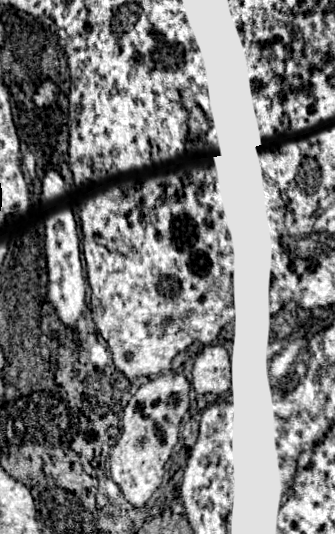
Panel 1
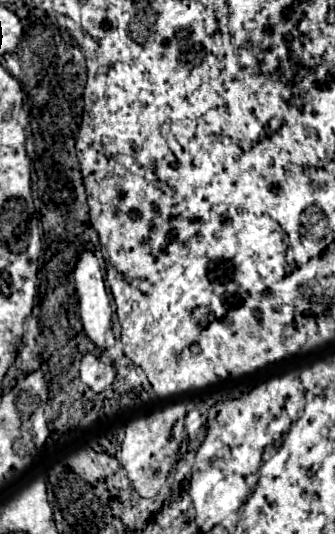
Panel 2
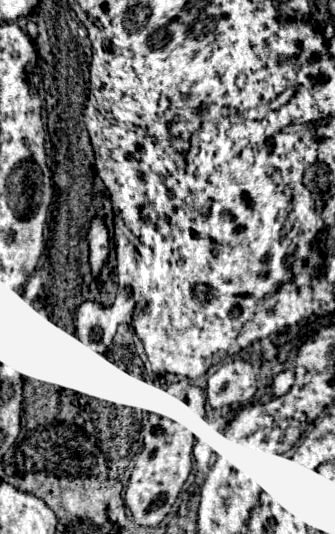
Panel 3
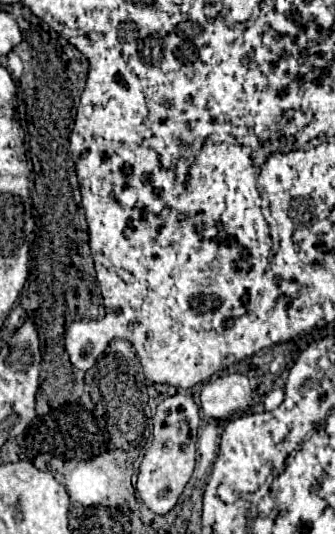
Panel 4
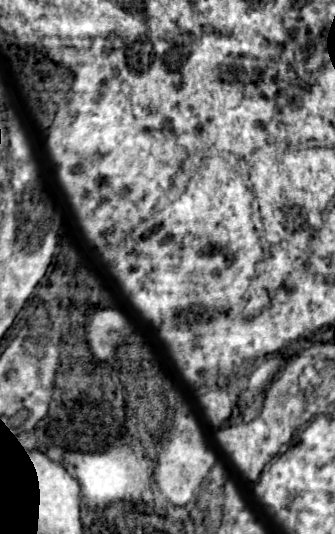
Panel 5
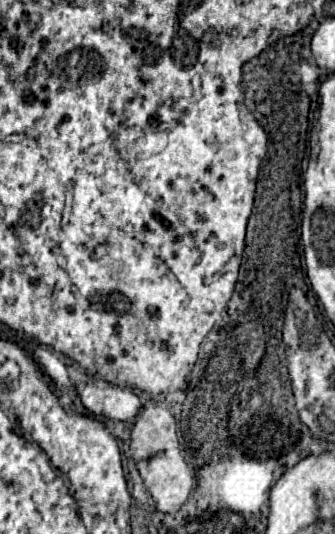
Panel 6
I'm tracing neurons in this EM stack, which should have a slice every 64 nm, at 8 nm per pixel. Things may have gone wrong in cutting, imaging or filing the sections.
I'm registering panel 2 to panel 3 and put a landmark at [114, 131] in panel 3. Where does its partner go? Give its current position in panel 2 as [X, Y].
[106, 164]

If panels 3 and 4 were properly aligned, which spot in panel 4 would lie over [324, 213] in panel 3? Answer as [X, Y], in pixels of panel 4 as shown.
[308, 240]

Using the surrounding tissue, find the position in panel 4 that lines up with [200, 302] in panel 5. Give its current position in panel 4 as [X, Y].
[221, 291]

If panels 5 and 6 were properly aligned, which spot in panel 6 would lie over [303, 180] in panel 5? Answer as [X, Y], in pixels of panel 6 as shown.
[22, 175]

